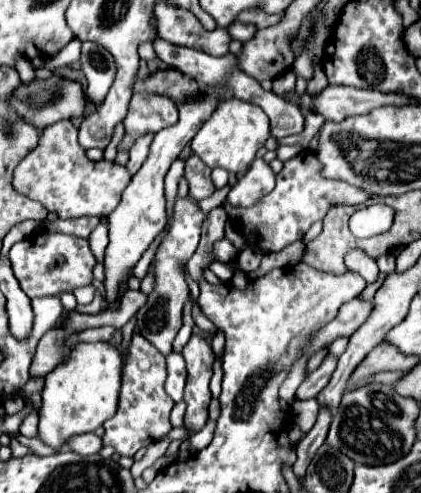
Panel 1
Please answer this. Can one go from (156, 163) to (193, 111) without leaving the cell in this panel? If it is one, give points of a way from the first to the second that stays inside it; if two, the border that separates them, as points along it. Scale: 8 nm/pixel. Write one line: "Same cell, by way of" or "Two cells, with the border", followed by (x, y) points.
Same cell, by way of (157, 163)

